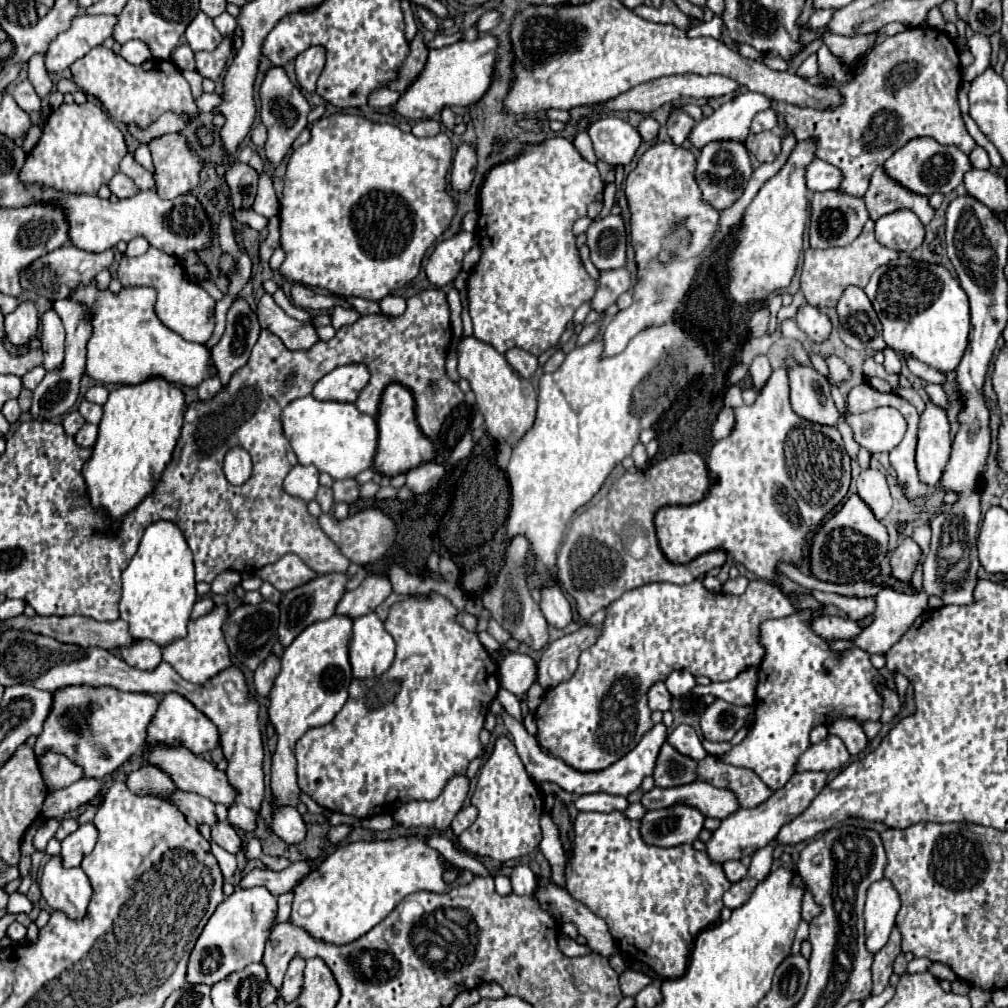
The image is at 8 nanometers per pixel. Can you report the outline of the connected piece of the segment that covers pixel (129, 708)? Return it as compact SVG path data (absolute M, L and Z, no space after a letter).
M68 686L54 692L54 706L44 722L42 734L36 738L34 754L44 756L48 750L68 756L72 762L80 764L86 772L86 778L100 778L112 774L120 768L138 748L146 742L146 728L154 718L158 702L150 694L138 692L118 692L116 688L90 688L90 686Z

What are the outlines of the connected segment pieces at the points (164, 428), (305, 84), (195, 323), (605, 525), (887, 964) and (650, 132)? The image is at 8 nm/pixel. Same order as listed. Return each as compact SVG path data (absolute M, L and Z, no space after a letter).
M162 378L110 392L108 402L104 404L104 416L98 424L98 440L92 448L92 456L82 468L90 506L94 510L104 510L110 520L110 528L102 534L116 534L122 518L154 492L154 484L158 484L176 448L182 418L184 394Z
M310 46L296 58L296 78L298 78L300 86L308 92L316 90L318 76L326 62L324 50L326 48L322 48L322 46Z
M150 246L142 256L134 258L122 258L118 268L118 280L124 288L134 286L150 286L156 290L156 316L160 322L170 328L172 332L180 334L184 340L206 344L206 340L212 336L214 330L214 298L208 296L206 290L202 290L194 280L188 280L182 266L178 264L178 258Z
M680 452L662 462L656 462L654 466L648 466L642 472L626 472L618 482L614 482L606 498L574 518L558 552L558 578L562 588L576 600L582 622L588 622L596 610L606 608L626 590L650 582L690 584L692 580L704 576L708 570L716 566L720 568L726 562L726 552L712 550L688 564L672 564L664 558L660 546L656 546L656 510L664 504L690 505L700 502L708 490L710 474L702 456L696 452Z
M894 926L890 940L886 942L884 948L880 948L874 954L874 964L872 964L872 980L874 980L874 988L872 994L880 994L886 986L888 986L888 978L892 976L892 964L896 960L896 956L900 954L900 932Z
M646 116L646 118L640 120L640 124L638 124L638 134L640 134L642 140L646 140L646 142L654 140L654 138L658 136L658 130L660 130L660 124L658 124L652 116Z

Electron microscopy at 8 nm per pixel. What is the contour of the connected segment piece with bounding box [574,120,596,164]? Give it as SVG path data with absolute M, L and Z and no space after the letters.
M586 120L580 122L580 132L578 132L576 140L574 140L574 146L576 146L576 150L578 150L588 162L596 164L596 156L594 156L594 150L592 150L592 140L590 140L590 136L588 136L588 132L586 132L586 124L588 124Z

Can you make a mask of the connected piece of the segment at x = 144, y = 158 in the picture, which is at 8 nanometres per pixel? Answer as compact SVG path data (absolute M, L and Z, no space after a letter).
M140 144L140 146L136 148L134 160L136 160L140 166L144 166L148 172L154 172L154 166L152 166L152 162L150 162L150 150L148 150L146 144Z

